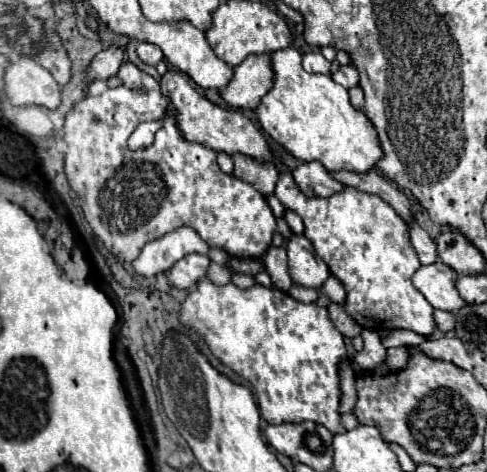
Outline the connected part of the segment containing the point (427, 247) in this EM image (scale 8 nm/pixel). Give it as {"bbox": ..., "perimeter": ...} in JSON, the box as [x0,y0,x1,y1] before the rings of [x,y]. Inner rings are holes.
{"bbox":[409,222,437,266],"perimeter":[[[413,222],[409,226],[409,236],[411,236],[411,244],[421,260],[423,266],[429,266],[429,264],[435,264],[437,262],[437,246],[435,242],[429,238],[429,234],[417,224]]]}

